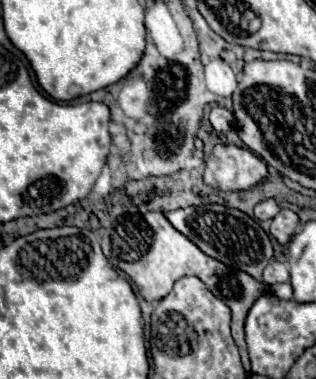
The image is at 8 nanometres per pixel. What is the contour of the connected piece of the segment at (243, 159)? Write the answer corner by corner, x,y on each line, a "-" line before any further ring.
216,146
206,160
204,182
220,190
242,190
266,178
266,164
246,148

